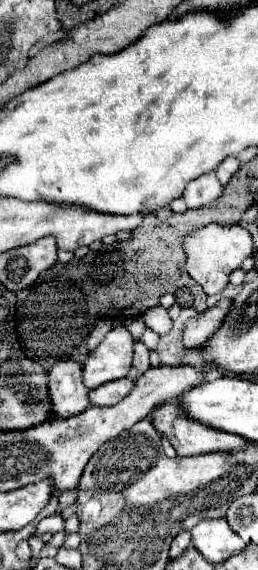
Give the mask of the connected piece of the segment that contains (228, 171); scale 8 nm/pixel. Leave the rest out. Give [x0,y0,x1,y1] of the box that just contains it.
[217,157,241,185]

